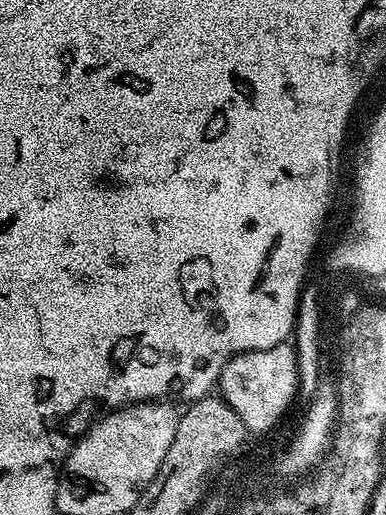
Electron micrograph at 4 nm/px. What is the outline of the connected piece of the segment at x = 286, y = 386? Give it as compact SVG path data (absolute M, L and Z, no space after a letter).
M292 343L271 346L271 350L251 350L233 356L223 366L219 395L235 410L241 412L277 412L284 417L289 403L298 395L297 354Z

